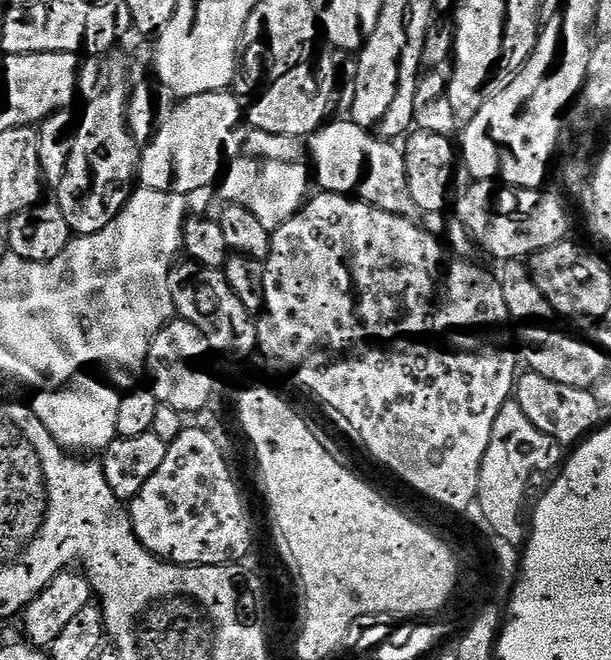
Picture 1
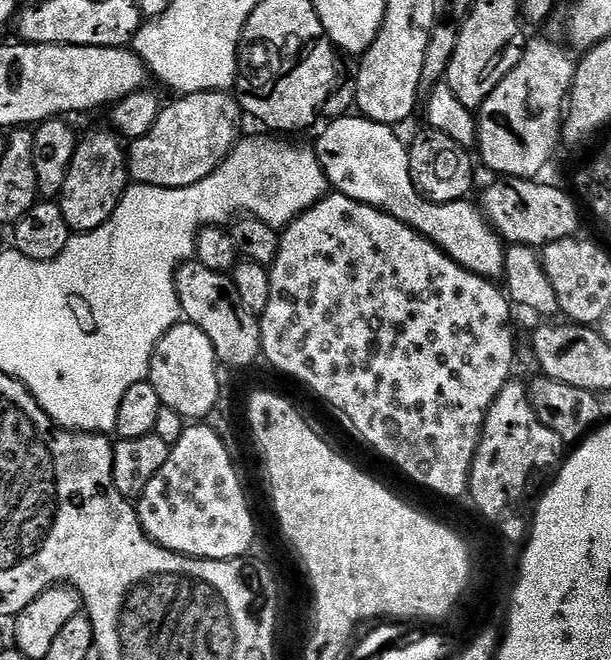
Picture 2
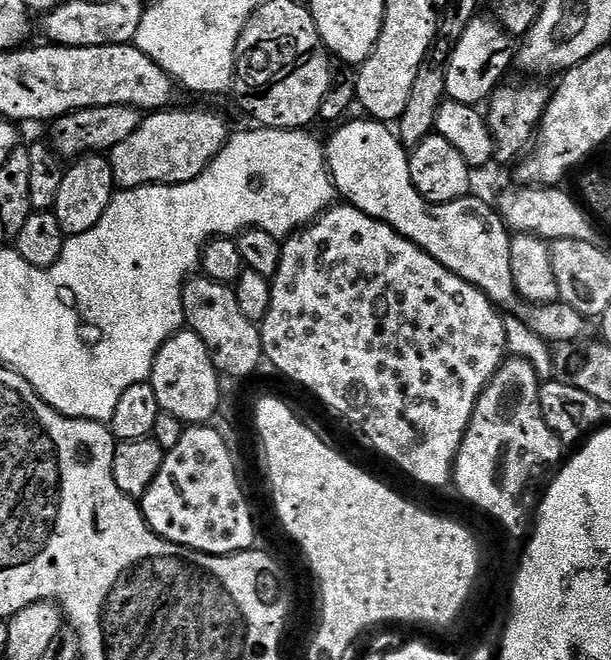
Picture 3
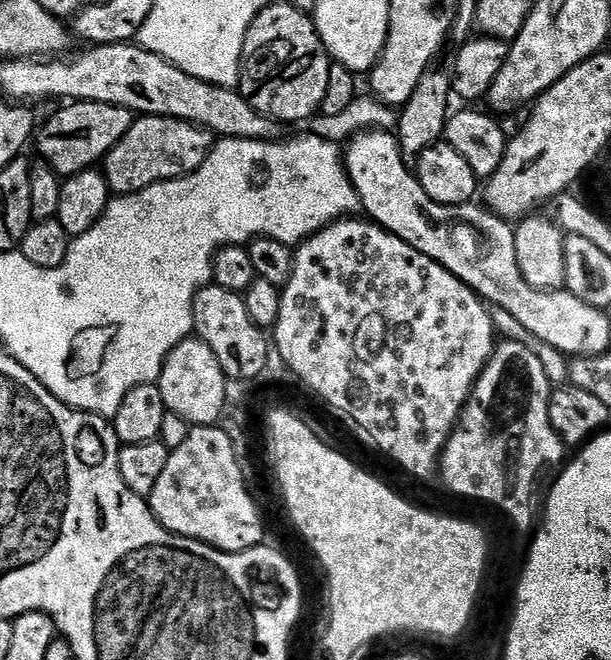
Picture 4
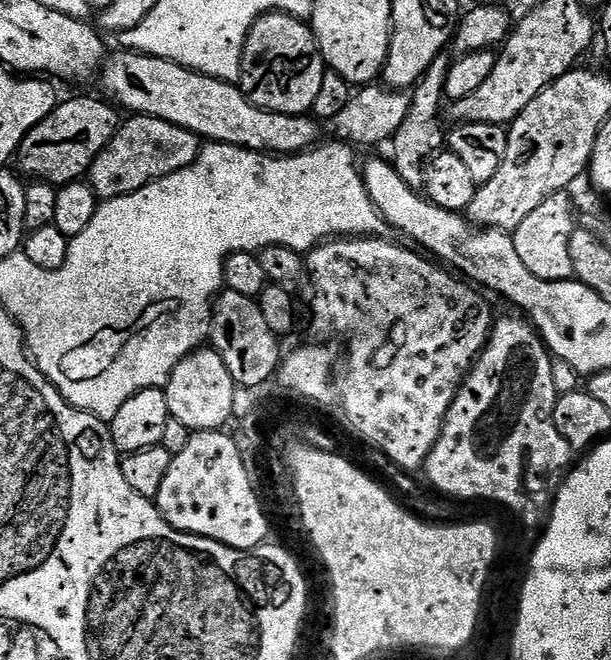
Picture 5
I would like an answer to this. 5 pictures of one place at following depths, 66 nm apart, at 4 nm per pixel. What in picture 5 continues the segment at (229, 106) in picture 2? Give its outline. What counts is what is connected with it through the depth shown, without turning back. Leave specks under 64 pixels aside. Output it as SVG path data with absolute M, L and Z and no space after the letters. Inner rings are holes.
M132 114L116 129L114 138L110 138L102 154L94 158L94 162L88 167L86 180L101 201L122 198L150 186L155 180L161 180L195 164L201 147L201 137L174 122Z

